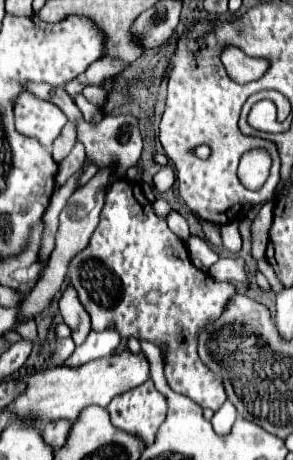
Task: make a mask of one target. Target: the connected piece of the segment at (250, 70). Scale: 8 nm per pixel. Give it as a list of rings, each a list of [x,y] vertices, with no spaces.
[[[228,46],[222,49],[222,63],[224,63],[228,75],[232,79],[236,79],[236,83],[254,81],[260,75],[264,75],[264,71],[268,69],[268,61],[248,57],[246,53],[242,53],[239,48],[234,46]]]

